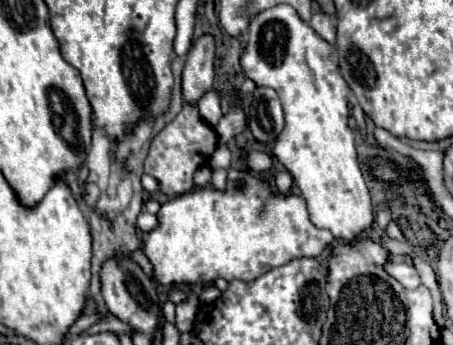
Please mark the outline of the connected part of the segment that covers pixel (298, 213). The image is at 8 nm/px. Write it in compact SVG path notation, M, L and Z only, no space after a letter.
M217 161L227 165L227 189L217 191L213 187L195 189L191 193L173 197L165 201L157 213L159 225L147 233L143 241L143 253L153 265L153 279L159 285L211 285L215 279L241 279L253 281L273 267L285 265L297 257L317 257L333 243L333 235L327 229L317 229L307 215L305 201L297 195L271 193L269 185L259 181L249 171L239 171L231 167L231 161Z

